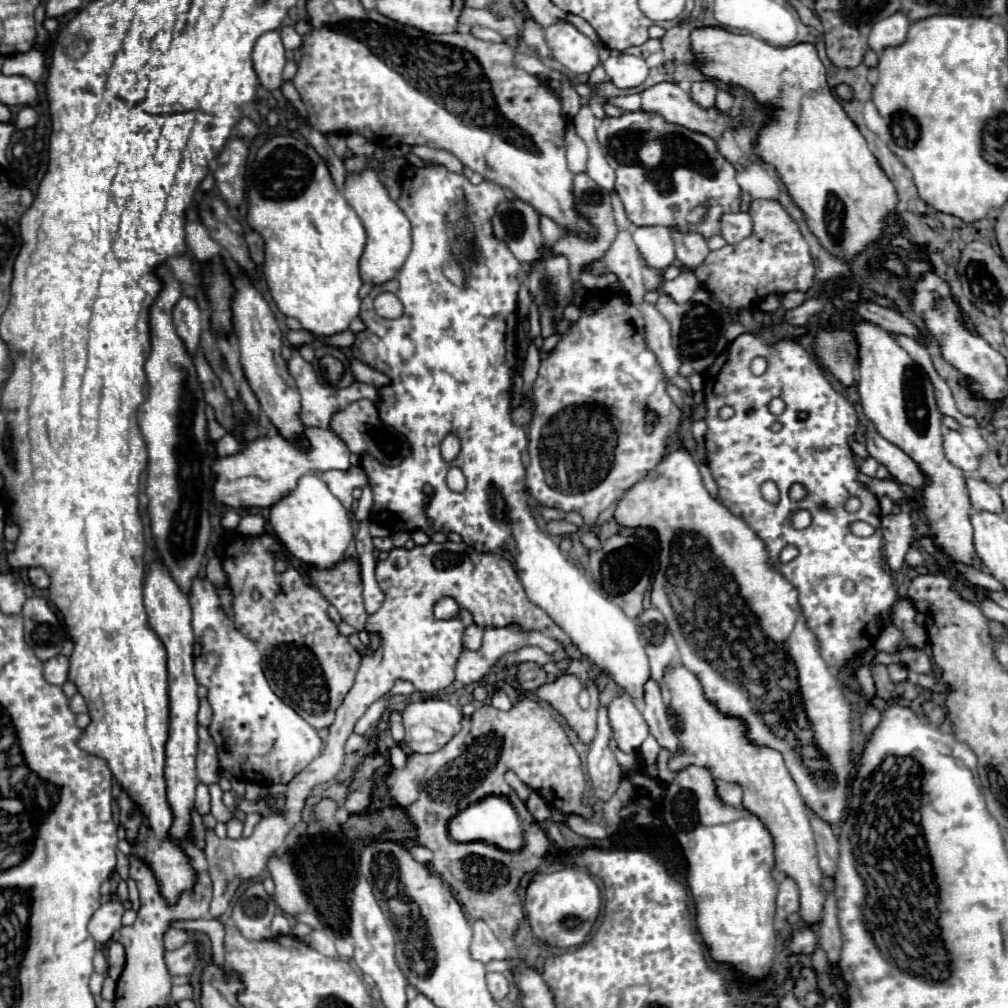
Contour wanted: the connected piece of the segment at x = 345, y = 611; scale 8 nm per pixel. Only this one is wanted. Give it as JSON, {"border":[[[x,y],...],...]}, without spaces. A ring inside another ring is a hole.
{"border":[[[349,558],[335,566],[335,570],[307,570],[315,588],[323,598],[333,604],[343,620],[355,630],[365,626],[365,606],[363,606],[363,582],[359,576],[359,564]]]}

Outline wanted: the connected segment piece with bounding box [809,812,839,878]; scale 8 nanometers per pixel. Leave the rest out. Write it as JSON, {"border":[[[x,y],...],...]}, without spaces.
{"border":[[[809,812],[811,818],[811,828],[815,832],[815,842],[817,842],[817,854],[819,854],[819,866],[827,878],[835,878],[837,870],[837,860],[839,860],[839,844],[833,834],[833,828],[819,820],[815,814]]]}

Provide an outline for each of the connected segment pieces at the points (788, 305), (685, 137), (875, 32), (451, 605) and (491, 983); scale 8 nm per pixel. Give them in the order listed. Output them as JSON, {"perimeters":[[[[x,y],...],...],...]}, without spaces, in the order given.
{"perimeters":[[[[793,290],[793,292],[787,292],[787,294],[781,298],[781,304],[783,304],[785,310],[791,310],[791,308],[801,306],[803,300],[805,300],[805,294],[799,292],[799,290]]],[[[645,110],[627,112],[619,118],[607,116],[603,124],[597,128],[597,140],[603,150],[605,160],[615,170],[615,190],[625,206],[629,222],[635,226],[665,226],[677,232],[697,232],[705,238],[713,234],[721,234],[721,216],[727,212],[739,212],[741,204],[741,188],[735,180],[735,166],[727,162],[713,138],[693,132],[689,128],[669,124],[663,116],[651,114]]],[[[897,12],[877,22],[877,26],[873,26],[869,34],[869,48],[879,54],[889,46],[901,46],[905,42],[907,30],[909,30],[909,20],[905,18],[905,14]]],[[[443,598],[441,602],[437,602],[435,606],[435,616],[437,618],[453,618],[459,614],[459,608],[457,604],[451,600],[451,598]]],[[[499,972],[487,974],[487,986],[489,986],[489,992],[493,994],[493,998],[497,998],[497,1000],[503,1000],[509,994],[509,980]]]]}

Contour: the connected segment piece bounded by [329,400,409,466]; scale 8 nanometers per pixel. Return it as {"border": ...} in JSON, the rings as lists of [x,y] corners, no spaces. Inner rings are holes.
{"border":[[[357,400],[357,402],[349,404],[347,408],[335,412],[329,428],[345,442],[349,452],[359,454],[359,456],[363,452],[367,452],[367,454],[375,456],[377,460],[381,460],[383,464],[389,464],[389,466],[397,466],[403,460],[405,452],[409,452],[409,442],[405,438],[401,438],[401,434],[395,432],[391,426],[385,426],[379,420],[377,408],[371,400]]]}

